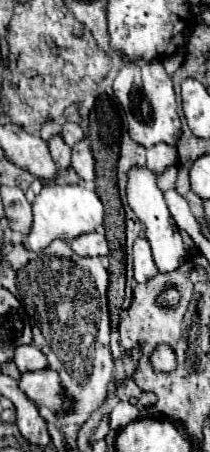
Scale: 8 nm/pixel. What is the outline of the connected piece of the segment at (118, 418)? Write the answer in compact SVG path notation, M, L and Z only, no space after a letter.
M120 401L120 403L112 409L112 413L110 413L110 427L118 431L118 429L126 427L130 421L138 419L142 411L150 411L150 409L152 409L152 405L146 405L146 407L140 409L140 407L136 407L136 405L130 405L128 401Z

